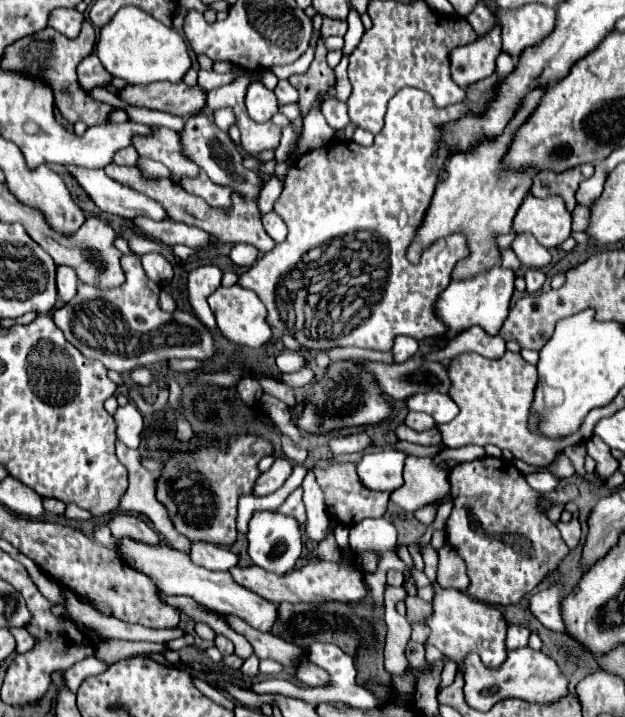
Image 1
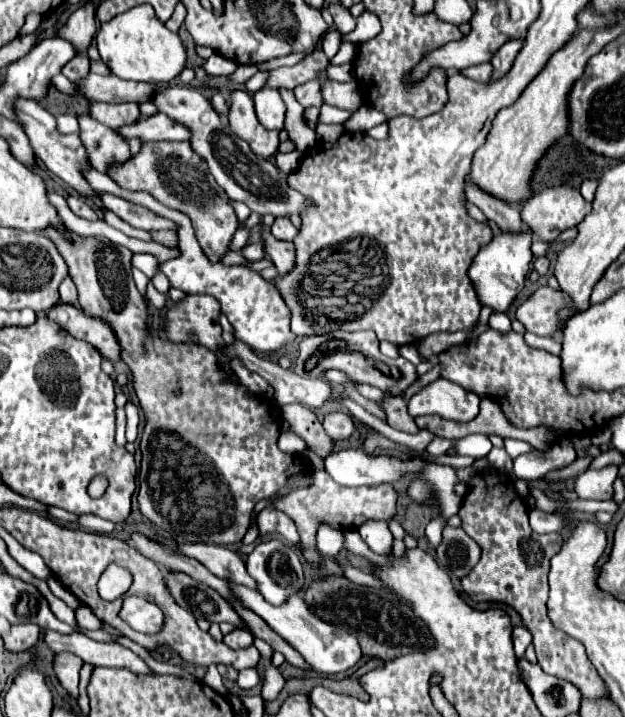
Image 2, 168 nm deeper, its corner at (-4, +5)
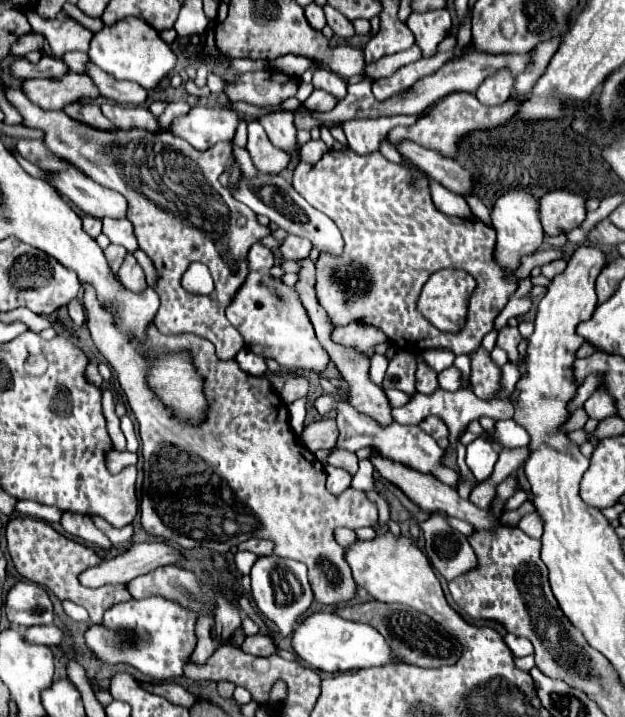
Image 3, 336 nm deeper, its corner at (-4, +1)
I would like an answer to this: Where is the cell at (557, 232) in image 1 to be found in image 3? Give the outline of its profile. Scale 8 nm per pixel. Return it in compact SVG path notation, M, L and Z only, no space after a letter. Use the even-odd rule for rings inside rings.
M550 191L540 199L540 221L546 235L568 233L582 225L586 205L580 195L568 191Z

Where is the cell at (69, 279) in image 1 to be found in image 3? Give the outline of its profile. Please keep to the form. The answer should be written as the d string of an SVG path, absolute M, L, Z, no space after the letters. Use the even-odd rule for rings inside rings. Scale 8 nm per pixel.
M74 299L68 303L68 313L70 313L70 319L76 323L76 325L82 325L84 323L84 307Z

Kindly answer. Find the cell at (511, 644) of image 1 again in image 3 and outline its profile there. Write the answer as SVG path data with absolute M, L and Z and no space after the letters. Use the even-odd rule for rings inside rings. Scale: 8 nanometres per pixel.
M508 633L508 635L504 637L504 643L510 647L510 651L512 651L514 657L524 657L524 655L532 655L532 653L534 653L532 643L530 643L528 639L516 637L516 635L512 635L512 633Z

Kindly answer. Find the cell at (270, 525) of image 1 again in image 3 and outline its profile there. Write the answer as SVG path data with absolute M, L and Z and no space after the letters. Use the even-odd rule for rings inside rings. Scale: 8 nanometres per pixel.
M278 555L260 557L252 567L252 597L256 607L262 611L266 619L270 619L282 635L290 635L294 625L306 615L308 607L314 601L312 587L306 577L306 565L294 559L282 559Z

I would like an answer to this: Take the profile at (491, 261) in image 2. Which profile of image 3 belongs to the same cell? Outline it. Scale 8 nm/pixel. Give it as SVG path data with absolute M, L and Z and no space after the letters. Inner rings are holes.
M512 191L508 195L502 195L494 203L492 225L494 225L496 235L498 235L496 261L502 267L506 267L508 271L514 271L520 265L520 257L534 253L544 239L544 231L542 231L542 225L538 219L538 201L524 191Z

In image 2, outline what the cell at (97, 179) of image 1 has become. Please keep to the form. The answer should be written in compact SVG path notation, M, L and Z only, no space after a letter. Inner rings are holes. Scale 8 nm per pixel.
M18 99L16 101L16 115L30 139L30 145L36 153L36 157L42 159L42 163L60 179L64 179L72 189L76 189L78 193L86 195L88 199L100 199L100 193L88 183L88 179L84 177L86 171L92 169L92 165L88 163L88 153L84 151L84 145L80 143L80 135L64 135L58 131L56 127L56 117L52 113L48 113L44 107L40 107L36 101L30 99Z

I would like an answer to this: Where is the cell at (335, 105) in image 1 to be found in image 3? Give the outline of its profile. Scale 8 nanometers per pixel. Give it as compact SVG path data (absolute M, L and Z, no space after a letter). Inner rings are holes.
M322 65L314 71L312 85L314 85L316 89L324 89L324 91L332 93L336 99L344 99L344 95L346 95L346 83L344 83L344 79L338 77L336 73L328 71L328 69L322 67Z

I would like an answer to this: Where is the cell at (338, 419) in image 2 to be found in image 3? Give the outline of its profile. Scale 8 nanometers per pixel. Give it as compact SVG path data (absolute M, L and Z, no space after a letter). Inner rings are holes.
M334 419L314 421L304 427L304 431L300 433L300 439L302 439L304 447L308 447L312 453L316 453L318 449L330 449L330 447L334 447L334 443L338 439L336 421Z

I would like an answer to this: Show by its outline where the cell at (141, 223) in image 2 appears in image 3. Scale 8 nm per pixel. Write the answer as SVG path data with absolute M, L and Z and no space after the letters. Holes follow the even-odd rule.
M66 167L62 171L50 171L50 185L70 199L78 209L82 209L86 215L92 217L126 217L128 211L128 201L116 193L114 189L106 189L86 177L82 171L76 167Z

